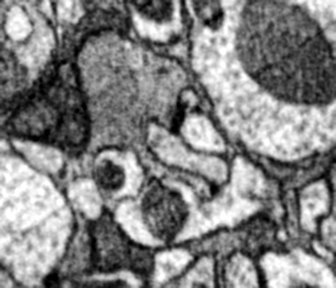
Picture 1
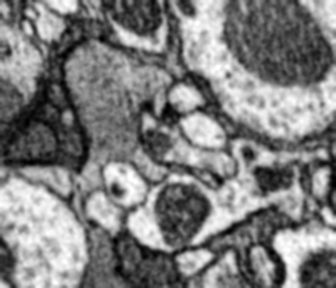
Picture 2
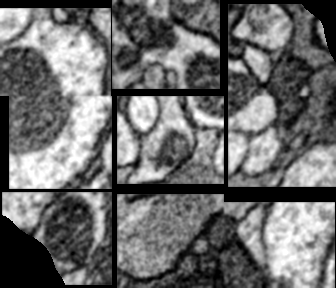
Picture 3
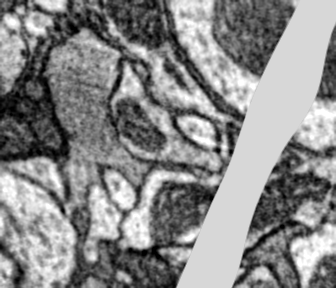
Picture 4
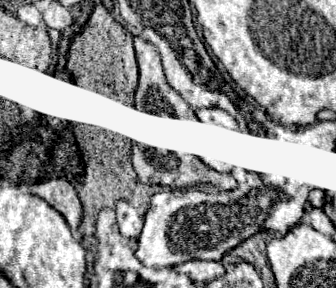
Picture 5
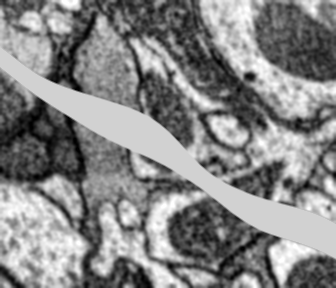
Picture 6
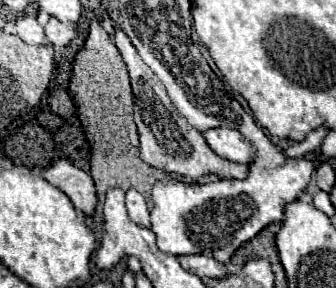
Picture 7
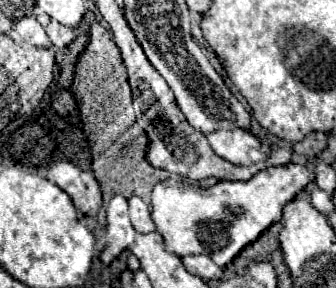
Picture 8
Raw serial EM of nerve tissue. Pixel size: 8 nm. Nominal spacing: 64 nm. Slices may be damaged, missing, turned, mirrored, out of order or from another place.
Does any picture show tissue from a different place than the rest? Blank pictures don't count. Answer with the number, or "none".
none

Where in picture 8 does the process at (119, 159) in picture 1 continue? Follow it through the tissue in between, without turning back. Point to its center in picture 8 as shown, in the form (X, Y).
(140, 216)

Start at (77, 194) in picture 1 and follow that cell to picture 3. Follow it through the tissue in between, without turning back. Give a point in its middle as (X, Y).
(264, 146)

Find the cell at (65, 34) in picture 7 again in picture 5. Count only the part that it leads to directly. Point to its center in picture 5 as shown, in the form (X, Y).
(56, 16)

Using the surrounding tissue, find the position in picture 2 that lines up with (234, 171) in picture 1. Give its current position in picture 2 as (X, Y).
(238, 160)

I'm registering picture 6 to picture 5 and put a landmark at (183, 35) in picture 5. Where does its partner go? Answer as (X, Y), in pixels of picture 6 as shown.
(185, 38)

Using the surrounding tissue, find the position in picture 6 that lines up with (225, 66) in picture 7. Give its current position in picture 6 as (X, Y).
(230, 54)

